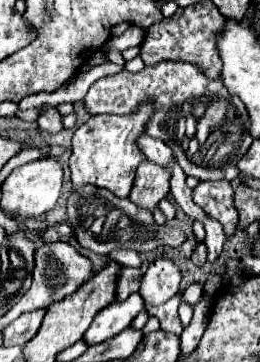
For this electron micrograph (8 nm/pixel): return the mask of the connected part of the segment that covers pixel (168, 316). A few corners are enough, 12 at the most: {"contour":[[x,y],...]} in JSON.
{"contour":[[181,293],[159,307],[145,311],[161,321],[161,329],[181,335],[183,331],[177,315]]}

